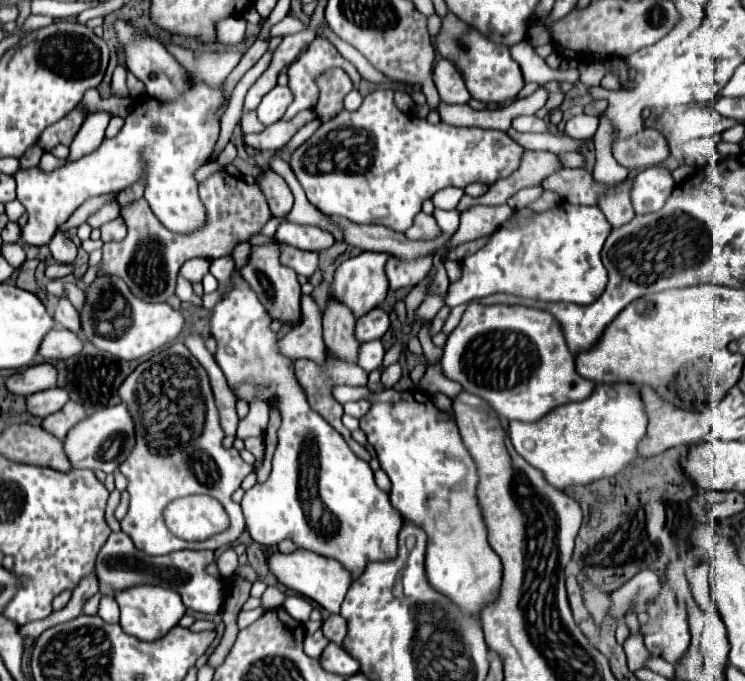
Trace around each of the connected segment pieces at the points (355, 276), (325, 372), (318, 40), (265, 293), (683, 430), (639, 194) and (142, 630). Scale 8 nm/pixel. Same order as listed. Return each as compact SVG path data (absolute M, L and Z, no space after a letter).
M363 251L357 257L351 257L349 261L345 261L343 265L337 267L335 279L331 285L331 295L335 299L343 301L355 313L355 317L369 313L379 303L383 303L383 299L387 295L387 289L389 289L389 281L385 275L387 259L389 259L389 253L375 253L375 251Z
M327 351L327 359L325 359L323 365L319 365L319 363L315 363L315 361L311 361L311 359L297 359L293 365L295 365L297 383L305 389L305 395L307 395L307 399L309 399L311 409L317 411L335 431L339 431L339 433L343 435L343 439L347 441L347 445L351 447L351 451L353 451L357 457L361 457L363 461L369 461L371 455L367 453L367 449L361 447L359 443L355 443L353 437L351 437L351 433L349 433L349 429L341 423L343 407L341 407L341 403L339 403L339 401L333 397L333 393L331 393L333 387L337 387L337 385L367 385L367 373L365 373L359 365L349 365L349 361L337 361L337 357L333 357L333 353L329 353L329 351Z
M317 35L311 41L311 45L287 69L289 87L293 89L295 101L289 105L289 109L283 117L285 121L293 119L303 109L313 109L315 107L317 97L319 97L315 77L329 67L341 67L351 77L355 87L359 87L361 75L357 73L357 69L347 59L341 57L341 53L333 47L331 41L327 41L323 35Z
M263 245L253 247L249 263L241 269L241 275L249 283L249 287L257 293L261 305L265 305L271 319L281 321L283 325L299 325L301 321L301 285L297 281L297 273L289 267L283 267L279 263L279 249L277 245Z
M641 387L639 393L641 393L641 399L645 401L645 413L649 417L647 433L641 439L641 445L637 447L639 457L653 457L671 447L699 443L703 436L710 432L710 425L713 423L713 407L707 406L701 411L683 411L683 409L675 409L673 405L665 403L651 387Z
M657 165L657 167L643 169L635 177L633 191L631 191L635 213L641 215L641 213L659 211L665 205L667 197L671 195L673 187L675 187L675 181L667 167Z
M137 585L137 587L125 589L125 591L117 591L115 601L121 607L123 631L137 637L137 639L143 639L143 641L157 641L157 637L163 637L185 615L185 605L181 601L181 595L177 591L171 591L165 587Z

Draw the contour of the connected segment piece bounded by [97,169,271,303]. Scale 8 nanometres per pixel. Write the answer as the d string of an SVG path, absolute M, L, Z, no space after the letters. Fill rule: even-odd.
M217 169L207 179L207 183L199 183L199 197L207 207L207 231L197 231L191 235L171 233L165 225L161 225L161 221L157 221L143 197L131 205L121 207L119 213L127 225L127 237L119 243L103 245L103 259L97 277L121 277L135 297L149 303L167 301L167 297L175 293L181 261L189 261L193 257L217 259L231 255L235 245L249 241L253 235L259 235L263 225L271 219L271 211L261 189L231 177L223 169Z

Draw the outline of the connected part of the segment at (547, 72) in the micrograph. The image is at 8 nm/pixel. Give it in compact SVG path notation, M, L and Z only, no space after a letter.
M521 41L513 47L509 47L511 51L511 57L520 65L522 75L525 77L525 81L535 81L535 83L547 83L547 81L553 81L553 79L561 79L561 81L575 81L575 71L573 69L567 69L567 71L561 71L561 69L551 69L547 67L545 59L541 59L535 51L533 51L533 45L529 41Z

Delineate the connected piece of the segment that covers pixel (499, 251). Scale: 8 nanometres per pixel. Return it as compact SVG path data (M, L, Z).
M557 205L555 209L533 213L527 219L521 219L517 227L509 221L495 231L489 243L477 253L463 259L463 277L449 285L445 305L453 308L472 300L493 295L493 293L513 293L527 299L539 301L569 301L579 305L593 303L607 285L607 271L601 263L601 247L611 231L609 221L597 207L587 205Z

